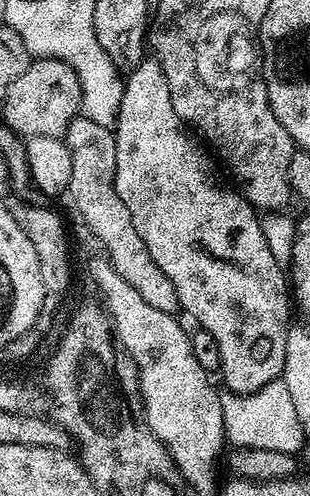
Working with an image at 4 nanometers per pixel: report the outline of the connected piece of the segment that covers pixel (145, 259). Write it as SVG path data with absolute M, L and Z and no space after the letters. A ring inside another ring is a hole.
M84 113L79 114L68 125L64 136L68 149L72 153L72 181L68 192L68 199L74 202L76 210L82 214L84 222L90 226L92 234L96 235L104 248L104 253L110 264L152 305L152 309L160 309L160 313L168 313L172 316L179 314L180 308L176 289L168 276L160 270L160 265L152 261L152 253L148 253L148 245L136 233L132 225L132 213L128 213L128 205L120 201L120 197L114 188L116 177L116 141L111 128L104 125L96 125Z

